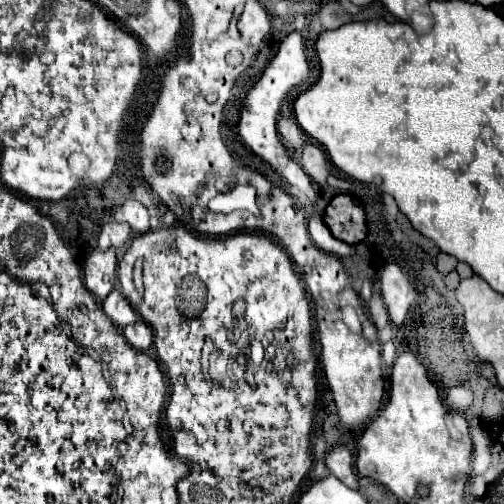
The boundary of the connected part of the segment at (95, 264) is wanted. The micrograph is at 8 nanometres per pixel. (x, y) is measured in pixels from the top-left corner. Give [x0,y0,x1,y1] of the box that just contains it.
[84,248,116,300]

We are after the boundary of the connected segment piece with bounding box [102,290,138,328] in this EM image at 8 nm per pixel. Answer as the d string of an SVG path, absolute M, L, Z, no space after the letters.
M114 290L114 292L104 300L102 308L104 308L104 312L110 316L110 320L112 320L116 326L120 326L120 328L124 328L124 326L128 326L128 324L134 324L134 322L138 320L138 314L134 314L134 308L130 306L130 302L126 302L126 298L124 298L118 290Z

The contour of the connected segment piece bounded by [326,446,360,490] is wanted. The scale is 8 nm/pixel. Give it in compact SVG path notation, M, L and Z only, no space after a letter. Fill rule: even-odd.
M338 446L334 448L328 456L326 456L326 466L330 468L330 472L340 478L348 488L352 490L360 490L360 478L356 476L354 468L352 468L352 454L344 448Z

